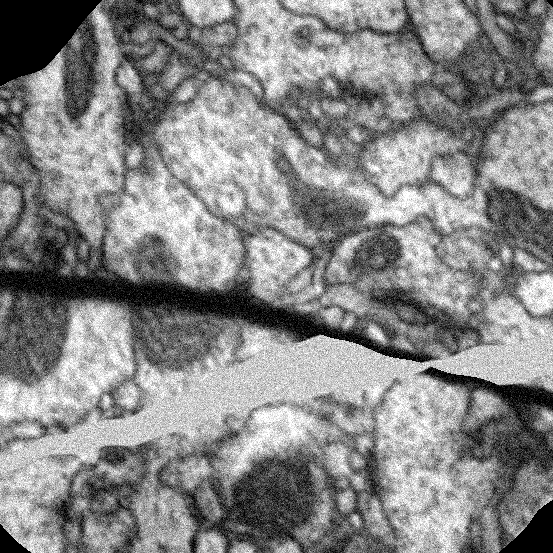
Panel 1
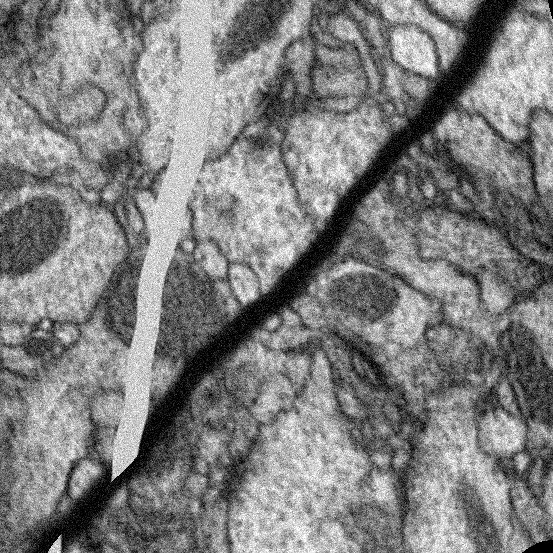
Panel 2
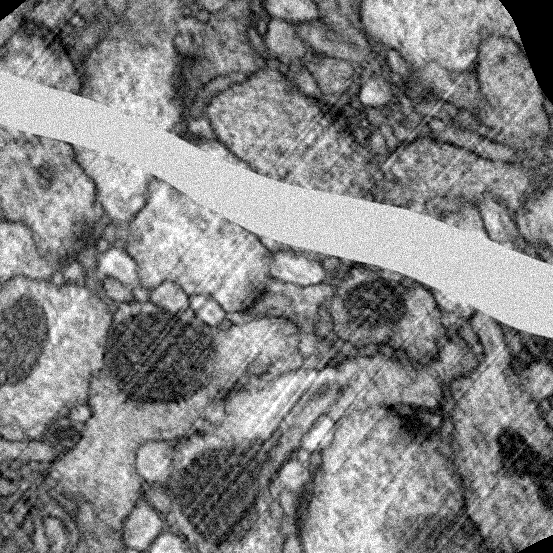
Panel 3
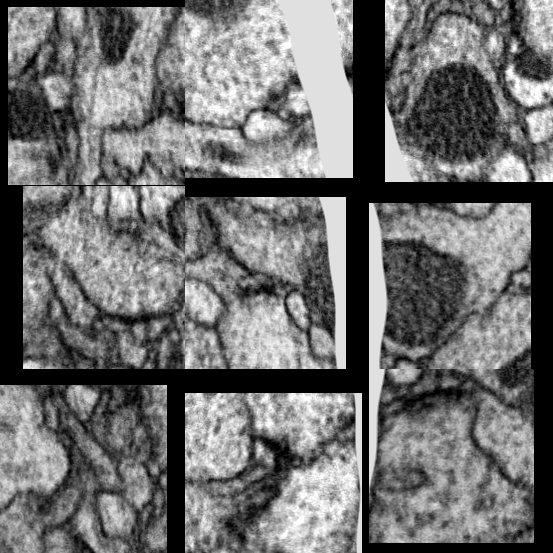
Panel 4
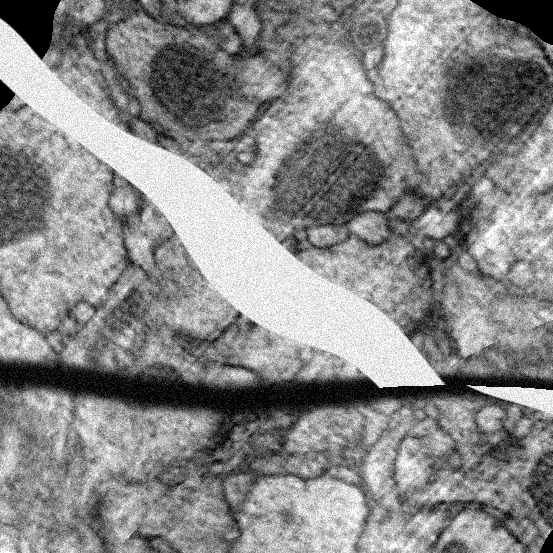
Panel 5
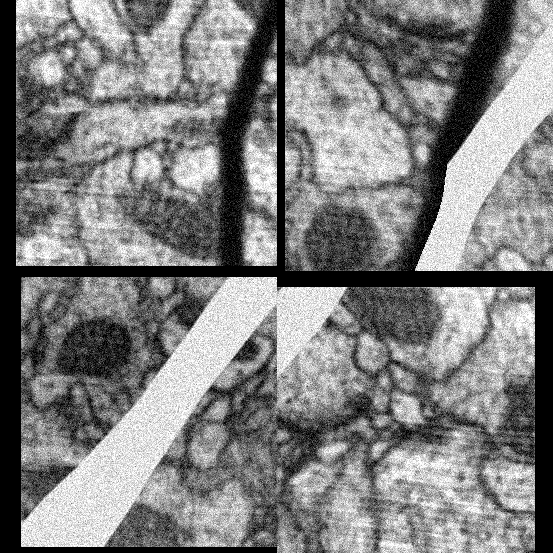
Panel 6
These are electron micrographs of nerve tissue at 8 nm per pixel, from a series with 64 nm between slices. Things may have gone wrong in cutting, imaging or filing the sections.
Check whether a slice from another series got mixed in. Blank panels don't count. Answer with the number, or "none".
none

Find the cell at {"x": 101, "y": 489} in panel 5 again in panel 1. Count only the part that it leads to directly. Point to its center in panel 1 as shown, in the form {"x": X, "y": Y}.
{"x": 447, "y": 30}

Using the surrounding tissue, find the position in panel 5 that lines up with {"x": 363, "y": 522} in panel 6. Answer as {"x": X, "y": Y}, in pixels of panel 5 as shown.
{"x": 531, "y": 305}

